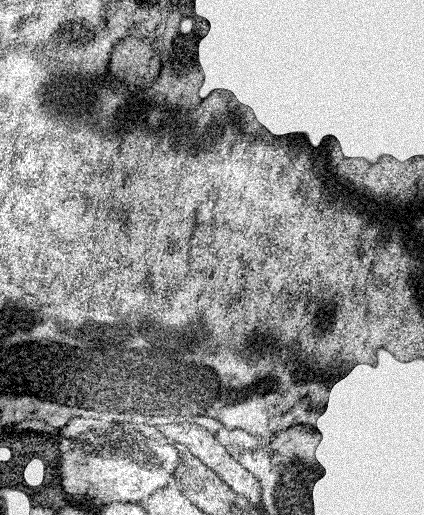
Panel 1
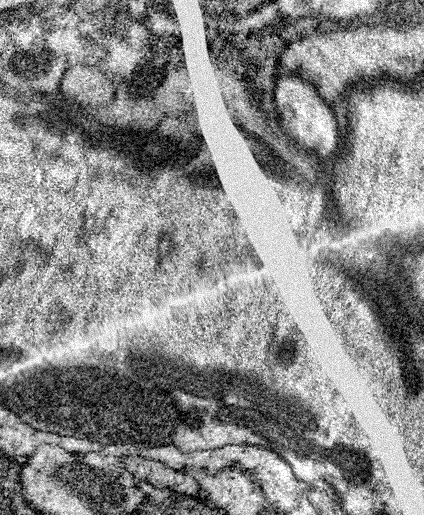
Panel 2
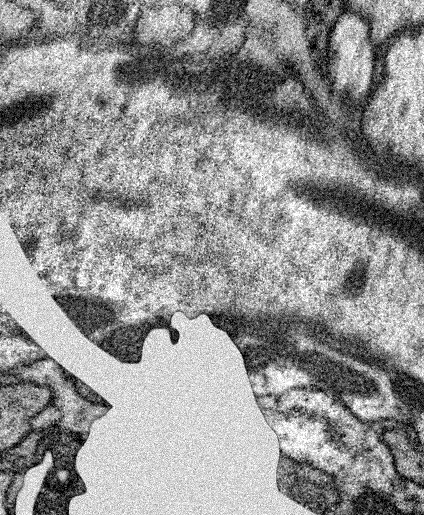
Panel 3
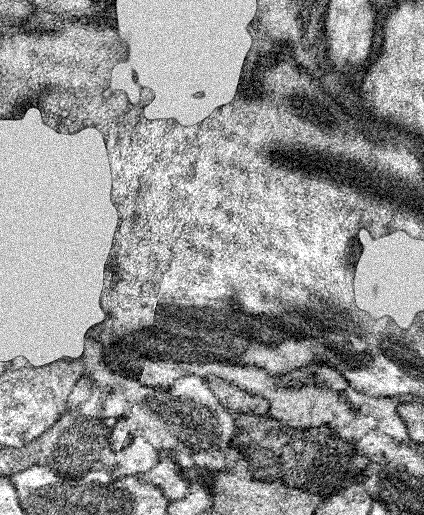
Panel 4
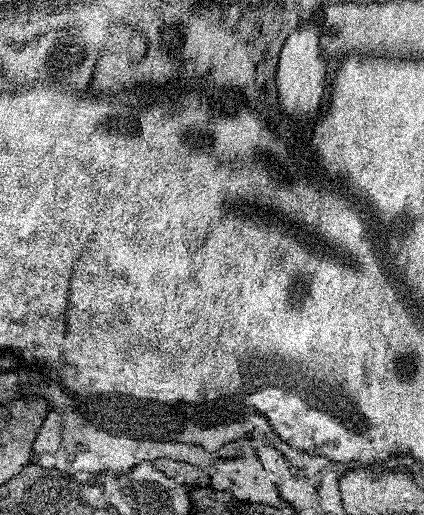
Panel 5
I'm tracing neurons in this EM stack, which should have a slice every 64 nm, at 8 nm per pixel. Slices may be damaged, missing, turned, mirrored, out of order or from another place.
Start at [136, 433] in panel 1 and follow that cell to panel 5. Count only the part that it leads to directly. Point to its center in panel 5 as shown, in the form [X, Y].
[158, 503]

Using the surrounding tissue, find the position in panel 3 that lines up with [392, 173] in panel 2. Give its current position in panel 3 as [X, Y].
[423, 104]

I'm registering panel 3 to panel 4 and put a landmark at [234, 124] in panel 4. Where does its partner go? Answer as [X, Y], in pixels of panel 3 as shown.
[240, 152]

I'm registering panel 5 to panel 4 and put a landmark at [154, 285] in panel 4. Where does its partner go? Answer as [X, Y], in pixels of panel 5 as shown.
[113, 348]

